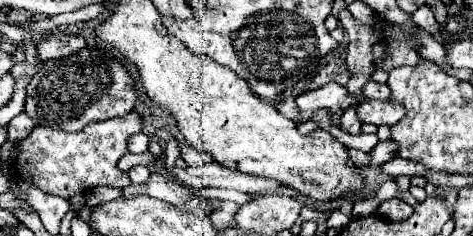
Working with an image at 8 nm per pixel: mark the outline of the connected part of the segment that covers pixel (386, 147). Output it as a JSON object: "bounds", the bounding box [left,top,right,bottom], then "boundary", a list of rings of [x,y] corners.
{"bounds":[369,141,397,167],"boundary":[[[380,141],[370,152],[371,164],[369,167],[377,167],[397,156],[397,144],[394,141]]]}

